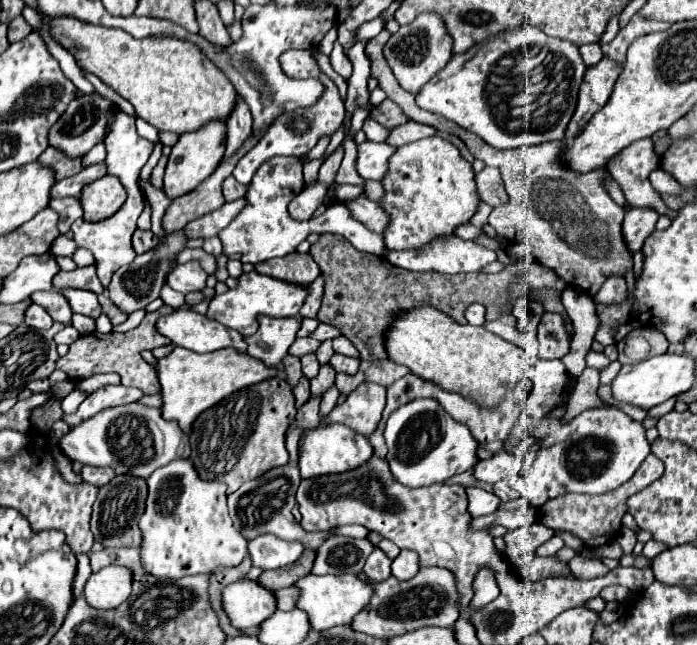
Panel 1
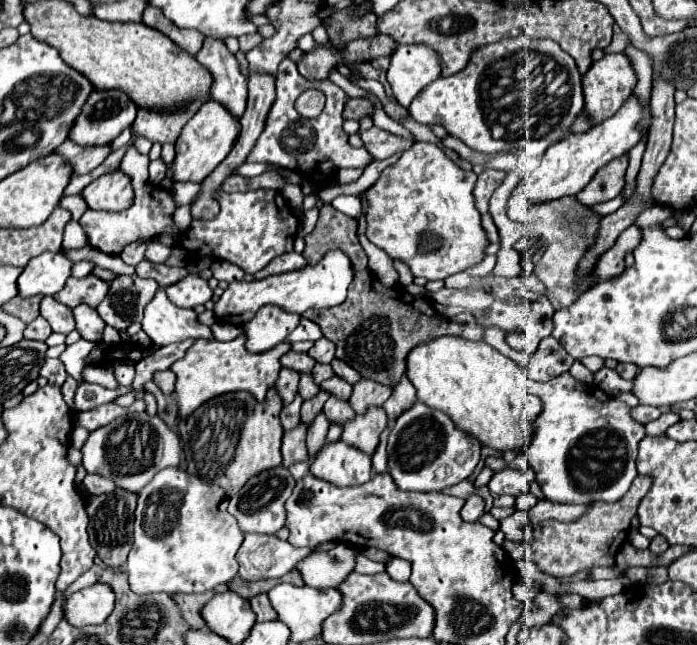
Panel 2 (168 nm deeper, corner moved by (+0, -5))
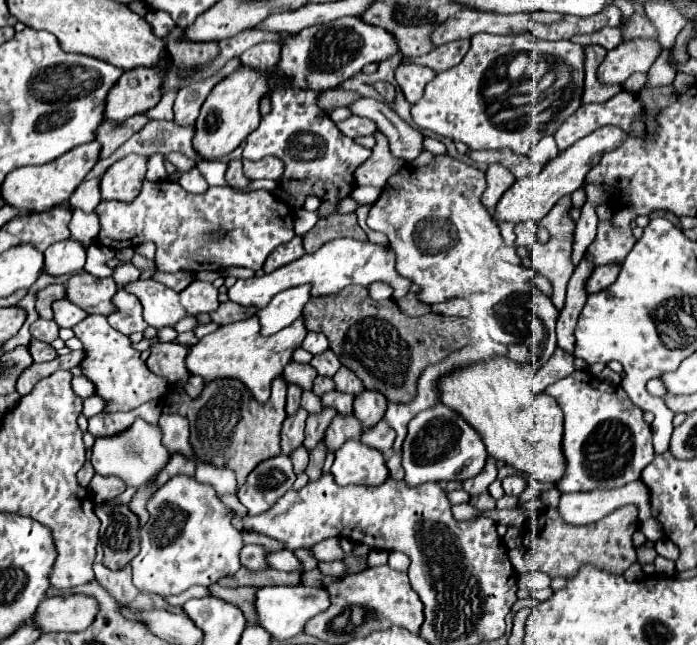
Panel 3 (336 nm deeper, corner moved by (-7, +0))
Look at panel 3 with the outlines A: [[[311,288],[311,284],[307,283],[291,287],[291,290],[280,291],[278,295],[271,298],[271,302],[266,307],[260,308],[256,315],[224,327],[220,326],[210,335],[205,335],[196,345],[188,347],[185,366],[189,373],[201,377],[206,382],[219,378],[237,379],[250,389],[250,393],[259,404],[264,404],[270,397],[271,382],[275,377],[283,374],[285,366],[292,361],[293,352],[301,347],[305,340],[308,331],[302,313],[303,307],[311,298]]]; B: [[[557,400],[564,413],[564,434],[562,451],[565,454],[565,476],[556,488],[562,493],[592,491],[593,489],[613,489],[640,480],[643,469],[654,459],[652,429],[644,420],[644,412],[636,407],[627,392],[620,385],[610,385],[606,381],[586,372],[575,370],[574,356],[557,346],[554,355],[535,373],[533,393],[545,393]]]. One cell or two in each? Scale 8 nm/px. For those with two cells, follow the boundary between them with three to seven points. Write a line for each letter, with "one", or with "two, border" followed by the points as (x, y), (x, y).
A: two, border (256, 314), (259, 321), (259, 330), (264, 335), (272, 334), (299, 316), (302, 316)
B: two, border (576, 370), (552, 382), (546, 388)

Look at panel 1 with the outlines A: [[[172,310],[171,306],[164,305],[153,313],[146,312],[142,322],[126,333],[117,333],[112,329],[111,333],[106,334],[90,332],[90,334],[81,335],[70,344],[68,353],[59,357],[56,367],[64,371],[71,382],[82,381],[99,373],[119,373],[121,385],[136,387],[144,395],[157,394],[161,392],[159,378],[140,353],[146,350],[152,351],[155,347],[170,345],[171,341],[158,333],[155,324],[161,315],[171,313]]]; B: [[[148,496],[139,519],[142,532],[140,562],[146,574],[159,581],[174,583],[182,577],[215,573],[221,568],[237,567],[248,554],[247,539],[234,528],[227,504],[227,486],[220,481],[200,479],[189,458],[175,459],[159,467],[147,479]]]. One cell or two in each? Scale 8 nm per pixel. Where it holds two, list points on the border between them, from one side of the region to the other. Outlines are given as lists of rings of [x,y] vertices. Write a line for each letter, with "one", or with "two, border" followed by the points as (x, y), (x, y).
A: one
B: one

